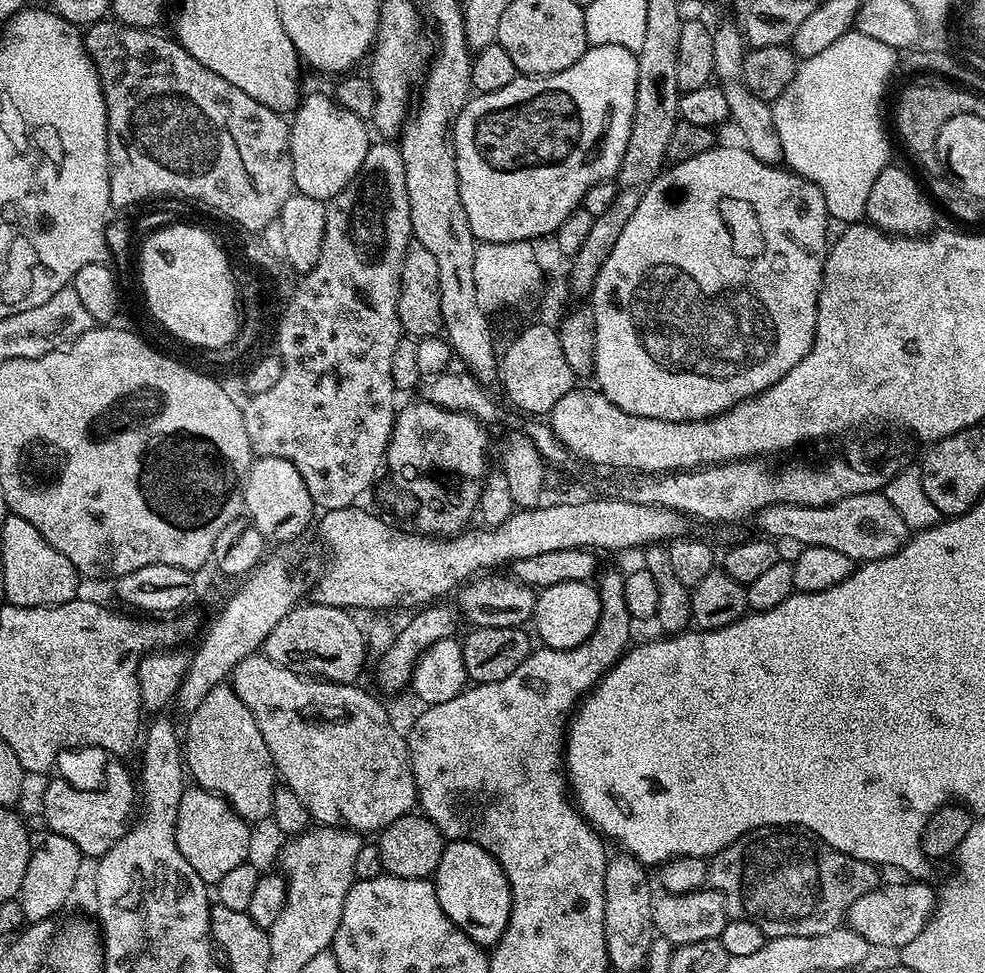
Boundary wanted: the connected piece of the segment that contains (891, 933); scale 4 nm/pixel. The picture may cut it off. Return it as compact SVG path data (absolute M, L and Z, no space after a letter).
M888 884L870 890L858 898L846 913L847 927L853 928L873 949L899 950L914 942L936 915L938 892L928 884Z

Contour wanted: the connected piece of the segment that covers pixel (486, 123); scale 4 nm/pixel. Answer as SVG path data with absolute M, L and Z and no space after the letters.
M594 44L578 58L574 66L562 70L553 76L517 75L510 86L502 86L502 90L481 92L473 95L458 114L454 126L454 150L456 151L456 169L458 170L458 190L462 198L462 206L466 210L466 218L470 218L470 230L481 244L497 244L511 240L527 240L536 242L539 236L551 237L570 218L575 208L584 203L586 190L603 180L612 180L620 169L622 154L626 154L626 142L630 142L630 130L634 122L634 102L638 86L638 62L636 53L626 50L626 46L602 46Z

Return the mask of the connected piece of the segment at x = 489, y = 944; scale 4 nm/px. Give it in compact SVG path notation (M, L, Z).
M469 840L447 841L442 850L442 858L434 873L434 883L438 902L454 926L460 927L474 943L485 950L491 949L500 941L510 918L512 891L510 890L510 882L506 878L502 866L496 861L496 857L486 850L482 850L482 846Z

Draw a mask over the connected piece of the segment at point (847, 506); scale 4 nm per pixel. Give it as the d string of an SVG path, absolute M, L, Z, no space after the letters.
M883 491L854 494L824 508L793 504L766 506L756 513L754 523L764 531L761 533L765 537L777 542L793 540L799 546L826 546L846 554L846 558L853 562L881 560L892 556L907 542L910 535L902 514L890 506Z

